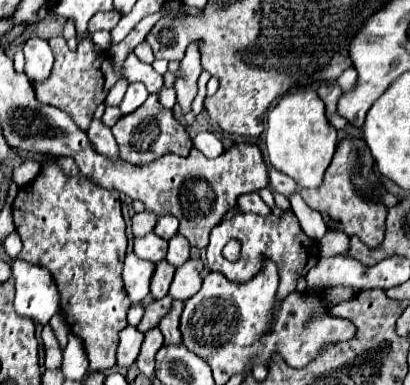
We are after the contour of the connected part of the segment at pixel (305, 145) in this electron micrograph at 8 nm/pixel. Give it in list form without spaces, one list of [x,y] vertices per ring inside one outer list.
[[[314,89],[292,91],[280,97],[278,105],[268,115],[266,147],[268,161],[274,169],[292,177],[300,187],[314,189],[322,183],[324,171],[328,169],[336,151],[336,129],[324,115],[324,103]]]

